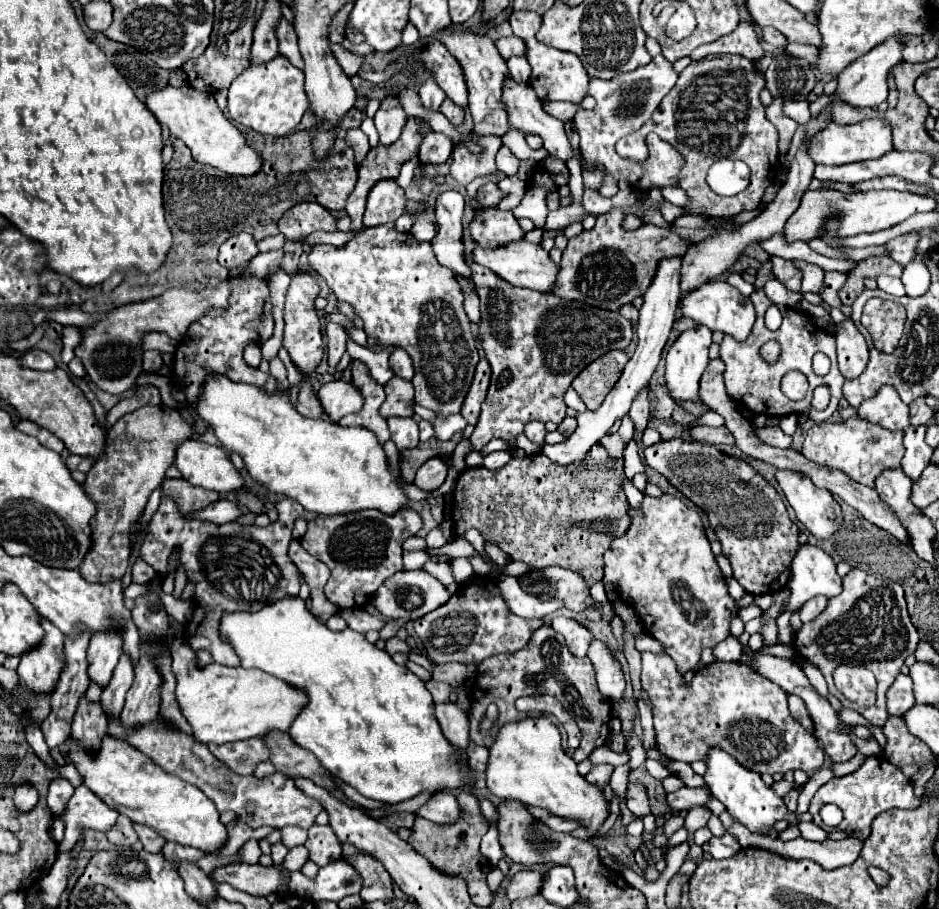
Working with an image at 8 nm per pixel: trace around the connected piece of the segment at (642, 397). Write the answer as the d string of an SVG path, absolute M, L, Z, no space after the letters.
M644 388L638 398L632 402L630 408L630 418L634 422L634 432L644 432L648 422L650 422L650 406L648 406L648 398L646 398L648 388Z

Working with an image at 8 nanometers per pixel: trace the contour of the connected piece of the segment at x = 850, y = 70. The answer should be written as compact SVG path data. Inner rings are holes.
M890 36L888 40L884 40L882 44L878 44L876 48L872 48L868 54L864 54L862 58L854 60L854 64L846 66L846 70L842 70L838 74L838 98L842 102L848 102L852 106L858 106L858 108L864 108L864 106L878 106L886 100L888 96L888 86L886 86L886 74L888 70L898 64L902 60L902 50L904 50L904 36Z

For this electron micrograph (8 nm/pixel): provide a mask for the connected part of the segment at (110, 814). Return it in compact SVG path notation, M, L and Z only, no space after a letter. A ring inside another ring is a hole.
M82 784L82 786L74 788L74 794L66 802L66 808L58 818L66 826L64 840L58 844L60 852L64 852L64 850L68 850L68 846L72 846L78 840L80 832L84 832L88 828L108 832L112 828L112 824L116 822L118 812L108 808L98 796L94 796L94 792L90 792Z

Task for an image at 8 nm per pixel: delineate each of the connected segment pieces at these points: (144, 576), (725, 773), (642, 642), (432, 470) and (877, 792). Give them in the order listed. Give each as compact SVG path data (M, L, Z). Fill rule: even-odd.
M138 556L138 558L134 560L134 564L132 564L132 582L140 582L140 584L144 584L144 582L152 580L154 576L156 576L154 568L152 568L150 564L146 564L142 556Z
M710 746L706 754L706 774L702 776L706 786L712 790L712 794L726 806L726 810L732 814L732 818L740 824L744 824L750 832L764 832L772 828L774 822L778 820L794 820L794 814L788 812L784 800L774 794L762 778L738 764L726 750Z
M642 634L640 638L638 638L638 642L636 642L636 650L638 652L652 652L652 654L664 654L664 646L656 640L656 638L652 638L650 634Z
M430 458L428 462L424 462L418 472L416 472L416 480L414 484L420 490L436 490L444 484L446 480L446 472L448 472L448 464L440 458Z
M870 756L856 772L852 772L848 776L842 776L842 778L832 778L824 786L820 786L816 796L812 798L810 814L812 814L814 822L827 833L846 830L852 837L864 841L870 835L870 822L878 814L882 814L886 810L892 810L892 808L916 808L918 804L920 804L920 800L914 796L912 782L900 772L900 768L896 768L888 760ZM824 802L832 802L832 804L840 806L840 810L844 812L844 820L840 822L840 826L836 826L836 828L828 827L818 816L818 808Z

